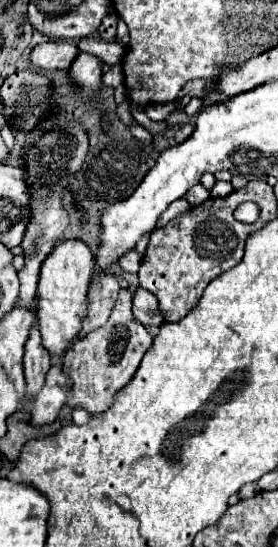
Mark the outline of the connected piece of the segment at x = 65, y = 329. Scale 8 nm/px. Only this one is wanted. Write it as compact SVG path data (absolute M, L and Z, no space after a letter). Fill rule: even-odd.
M64 240L60 242L44 260L38 280L38 320L42 344L50 354L62 354L68 344L76 338L80 322L86 316L86 292L90 286L94 270L94 256L86 242L82 240Z

